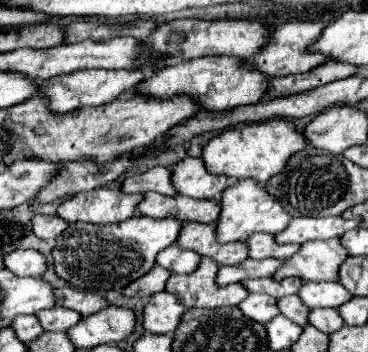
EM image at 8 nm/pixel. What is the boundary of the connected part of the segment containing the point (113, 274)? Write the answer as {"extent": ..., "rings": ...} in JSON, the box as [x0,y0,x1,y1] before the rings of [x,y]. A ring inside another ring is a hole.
{"extent":[52,216,182,290],"rings":[[[134,216],[120,224],[70,224],[70,228],[56,238],[56,248],[52,250],[54,268],[60,278],[72,284],[76,290],[124,290],[129,283],[144,276],[156,266],[156,254],[172,244],[176,244],[182,220],[178,218],[148,218]]]}

